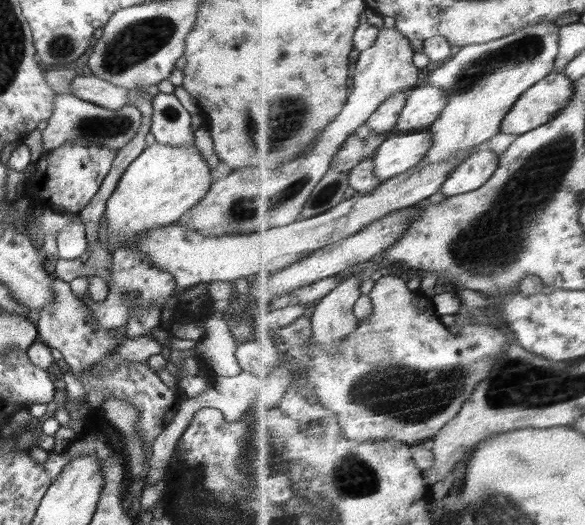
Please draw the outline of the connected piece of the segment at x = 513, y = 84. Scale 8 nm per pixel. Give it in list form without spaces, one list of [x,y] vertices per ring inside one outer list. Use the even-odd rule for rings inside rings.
[[[543,21],[501,40],[457,49],[455,55],[430,76],[431,85],[449,89],[451,102],[431,126],[435,146],[421,163],[441,163],[449,157],[457,157],[461,151],[473,150],[502,132],[503,121],[519,99],[555,71],[561,36],[562,26]]]

